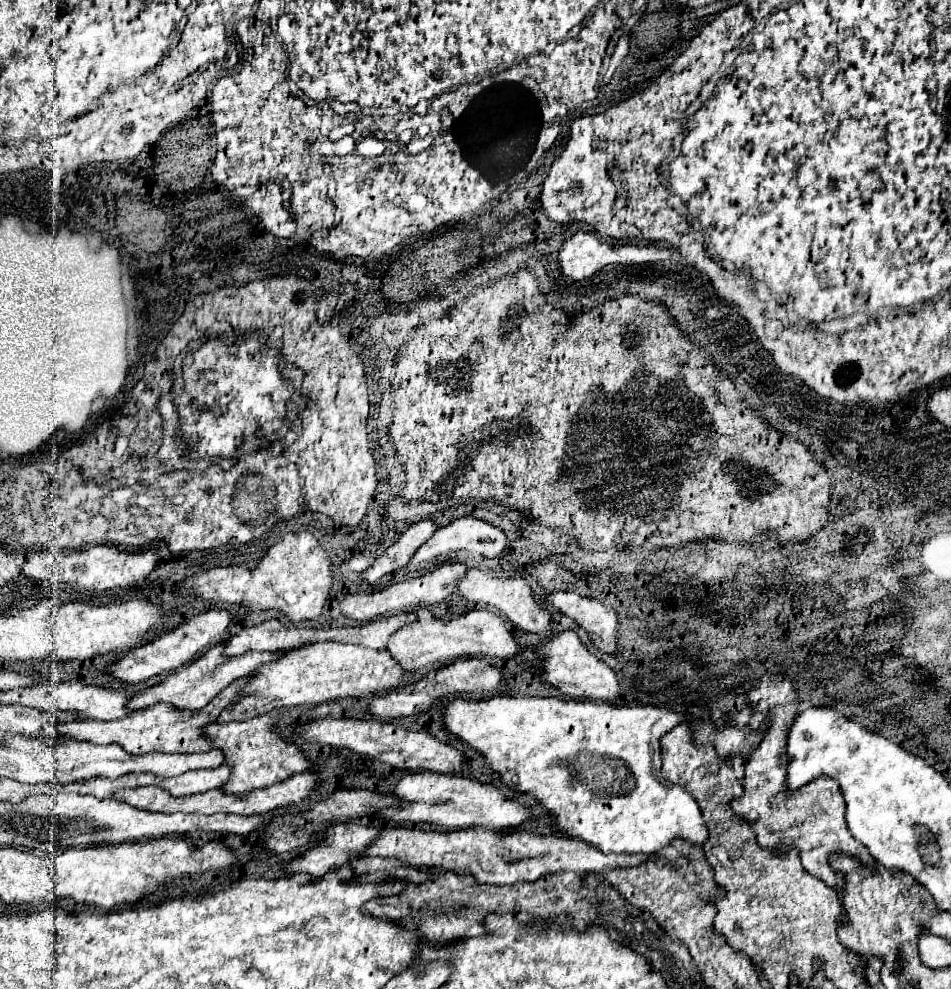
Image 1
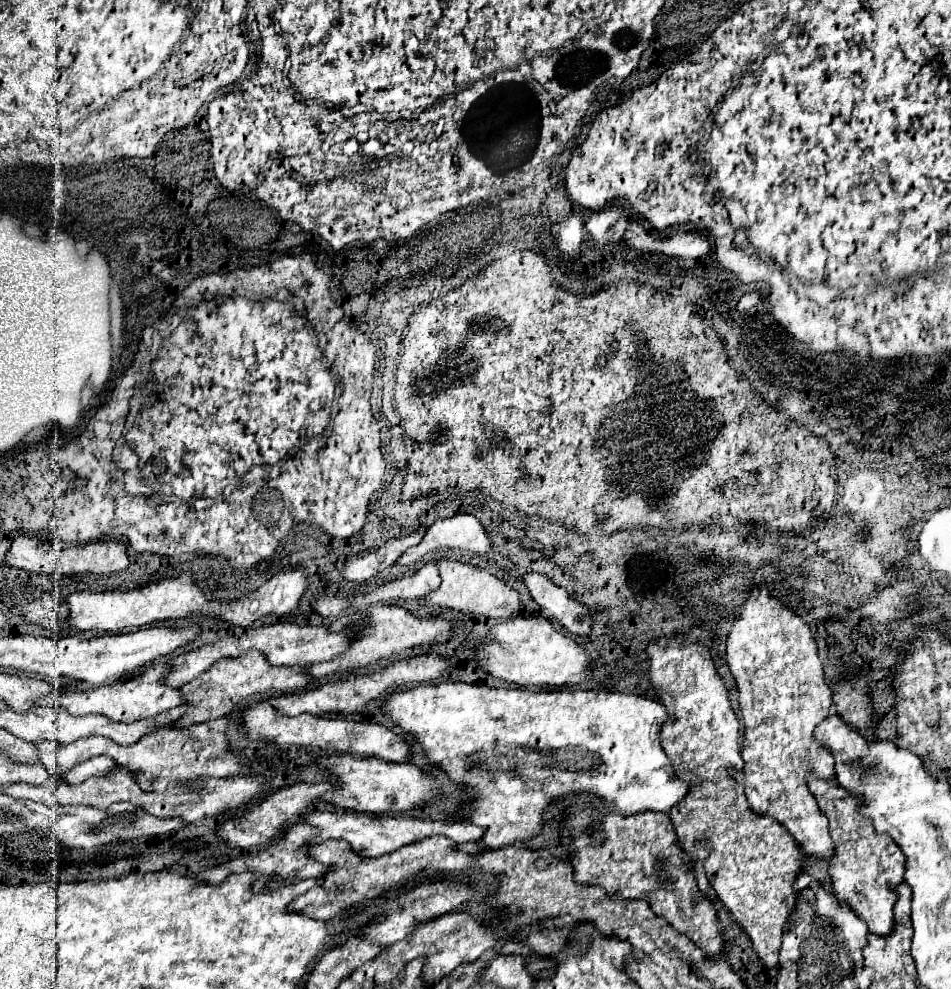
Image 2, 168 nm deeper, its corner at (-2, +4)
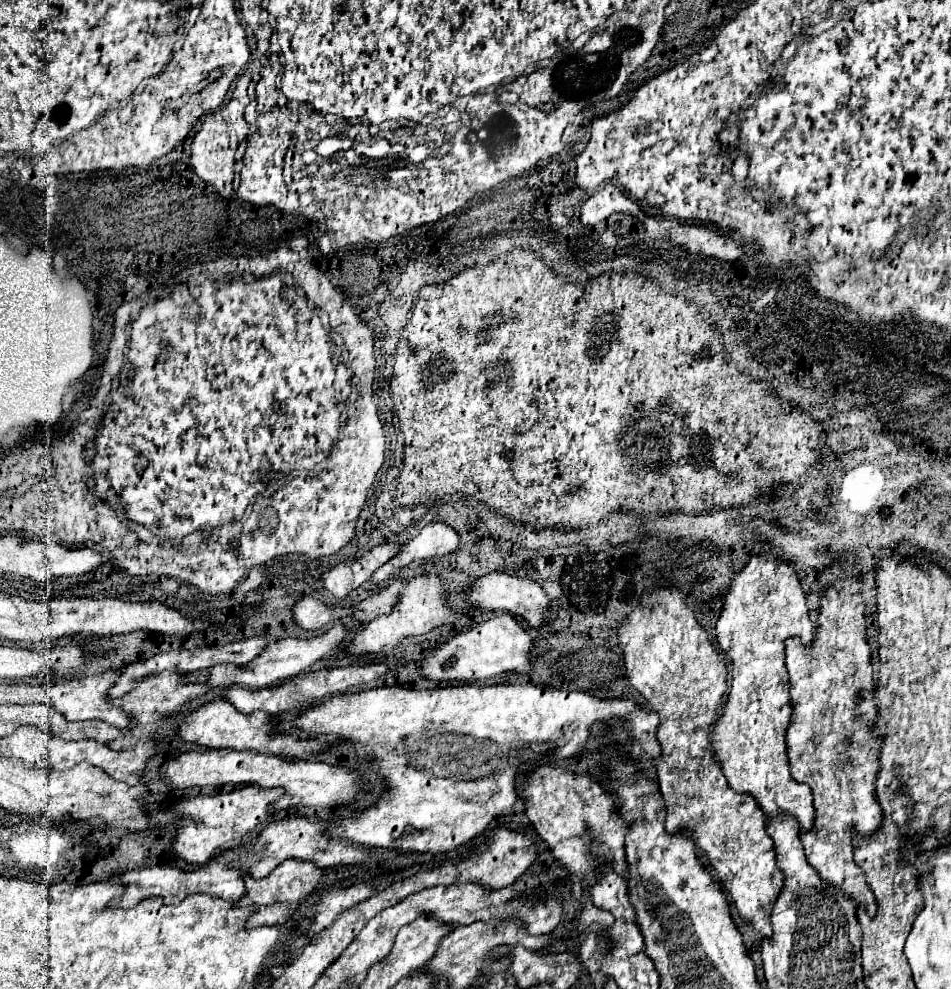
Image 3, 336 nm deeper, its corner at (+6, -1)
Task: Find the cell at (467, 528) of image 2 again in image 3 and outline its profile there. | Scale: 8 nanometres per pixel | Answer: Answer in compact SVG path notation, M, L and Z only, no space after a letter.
M430 523L423 527L418 537L414 537L408 543L408 547L402 549L390 563L396 569L402 569L412 561L456 553L458 549L460 549L460 535L452 527L444 523Z

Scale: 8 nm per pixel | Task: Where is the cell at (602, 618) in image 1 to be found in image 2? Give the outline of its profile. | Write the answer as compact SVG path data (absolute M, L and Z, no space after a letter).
M526 574L522 580L532 600L538 602L538 606L546 616L560 622L570 634L580 634L580 636L590 634L588 608L572 600L564 588L556 586L544 574Z

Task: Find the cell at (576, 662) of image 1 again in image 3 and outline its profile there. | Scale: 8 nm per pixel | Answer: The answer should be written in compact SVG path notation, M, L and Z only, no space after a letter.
M498 615L476 629L468 629L452 637L440 651L426 657L422 663L422 675L428 679L458 679L458 681L486 681L502 673L514 673L518 677L530 675L534 671L534 641L526 633L520 621L512 615Z

